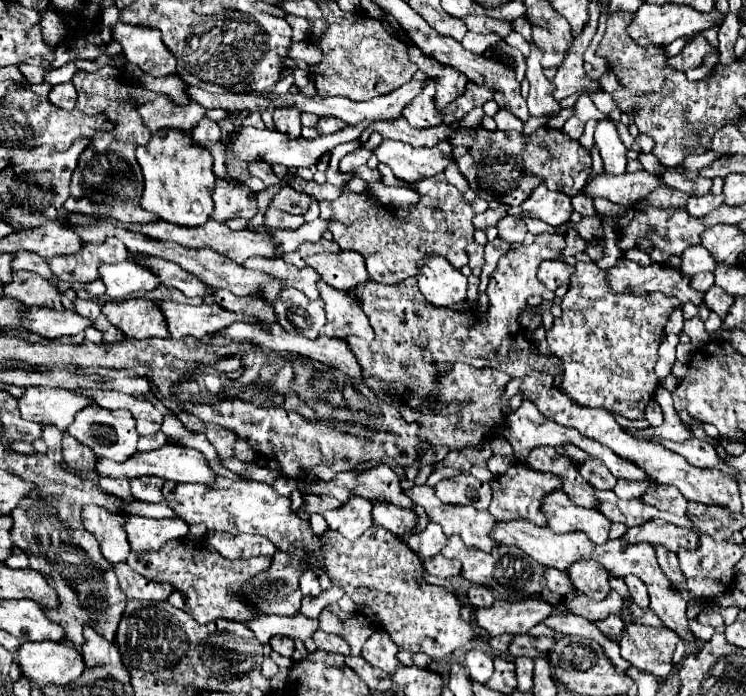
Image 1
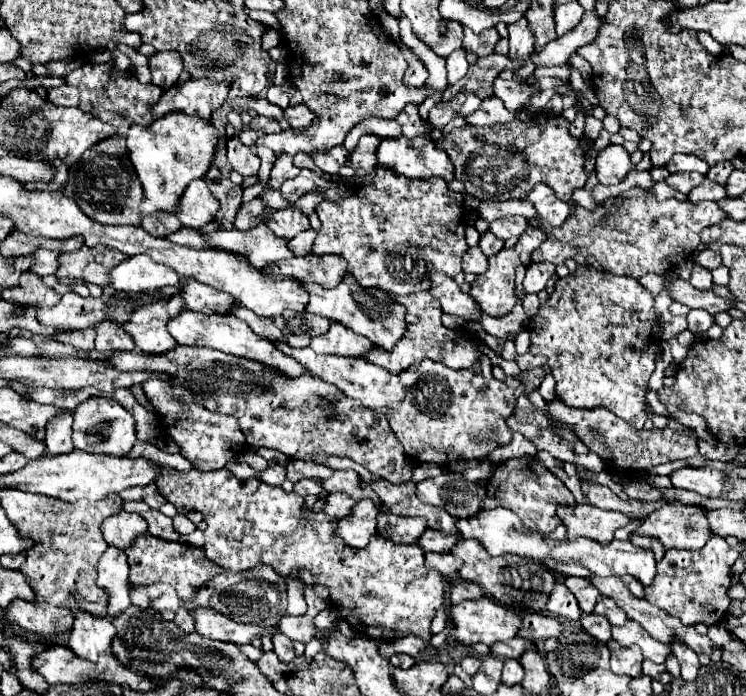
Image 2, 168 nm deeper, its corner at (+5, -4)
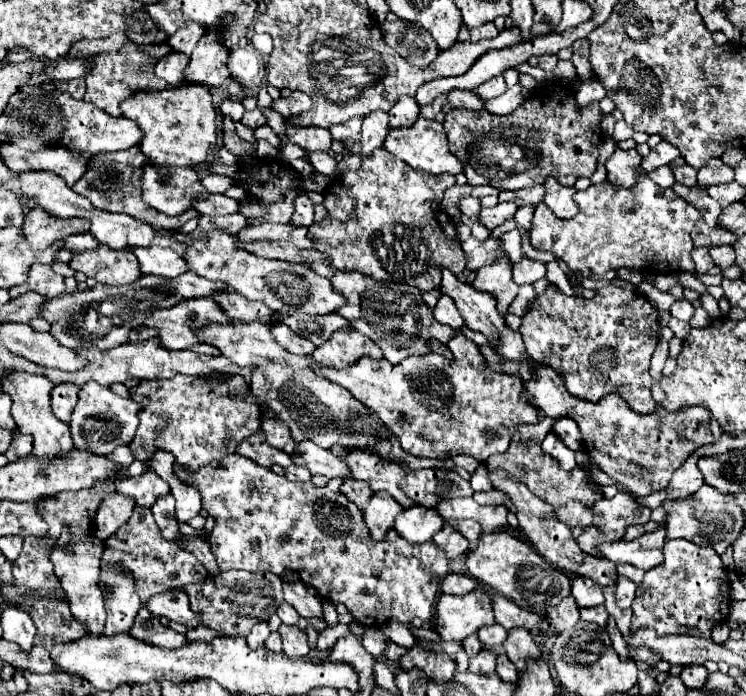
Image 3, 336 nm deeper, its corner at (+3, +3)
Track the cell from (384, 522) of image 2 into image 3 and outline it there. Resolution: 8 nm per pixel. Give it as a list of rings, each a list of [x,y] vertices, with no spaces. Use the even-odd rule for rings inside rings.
[[[412,506],[396,518],[394,530],[412,544],[432,540],[432,536],[444,526],[444,518],[434,508]]]

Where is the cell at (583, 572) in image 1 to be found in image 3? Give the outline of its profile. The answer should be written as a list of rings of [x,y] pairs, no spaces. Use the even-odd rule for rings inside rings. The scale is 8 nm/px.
[[[576,576],[572,580],[572,596],[576,598],[578,608],[592,608],[604,604],[602,588],[596,582],[592,582],[592,579],[584,576]]]

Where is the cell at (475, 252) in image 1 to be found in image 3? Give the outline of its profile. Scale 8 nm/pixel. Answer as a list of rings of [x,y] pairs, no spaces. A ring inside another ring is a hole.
[[[468,238],[466,242],[462,242],[462,250],[468,260],[466,268],[480,270],[484,264],[492,264],[498,258],[498,248],[500,248],[500,240],[496,238],[488,238],[488,240]]]

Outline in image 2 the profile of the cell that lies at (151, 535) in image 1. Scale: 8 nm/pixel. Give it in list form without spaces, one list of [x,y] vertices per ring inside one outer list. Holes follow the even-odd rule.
[[[120,511],[102,523],[102,535],[108,545],[128,549],[140,535],[148,535],[148,523],[136,513]]]

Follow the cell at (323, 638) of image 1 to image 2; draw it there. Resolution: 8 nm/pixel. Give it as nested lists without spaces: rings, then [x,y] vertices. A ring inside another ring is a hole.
[[[302,615],[302,617],[282,617],[280,619],[280,631],[288,635],[292,641],[310,643],[314,639],[314,615]]]

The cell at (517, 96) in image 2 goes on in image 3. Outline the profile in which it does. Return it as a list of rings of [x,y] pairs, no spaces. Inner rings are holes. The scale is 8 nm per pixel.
[[[494,76],[492,80],[486,80],[484,84],[476,86],[474,88],[476,96],[480,96],[482,100],[490,100],[490,98],[496,98],[500,94],[506,92],[506,84],[504,84],[504,78],[502,76]]]

